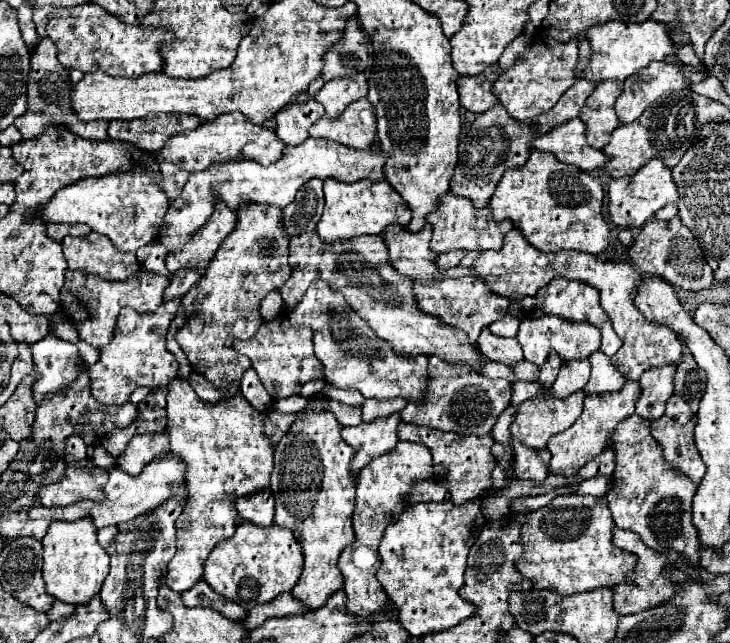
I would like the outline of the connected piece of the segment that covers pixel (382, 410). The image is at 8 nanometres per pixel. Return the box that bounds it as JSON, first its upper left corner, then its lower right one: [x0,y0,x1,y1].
[363,399,407,421]

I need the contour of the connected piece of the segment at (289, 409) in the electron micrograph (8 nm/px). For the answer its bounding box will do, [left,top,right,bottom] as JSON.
[273,395,307,413]

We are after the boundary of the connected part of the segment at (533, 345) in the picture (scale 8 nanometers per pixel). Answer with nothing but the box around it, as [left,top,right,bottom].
[516,315,601,367]

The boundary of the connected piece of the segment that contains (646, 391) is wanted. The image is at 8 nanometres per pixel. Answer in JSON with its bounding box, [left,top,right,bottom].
[637,365,675,419]

